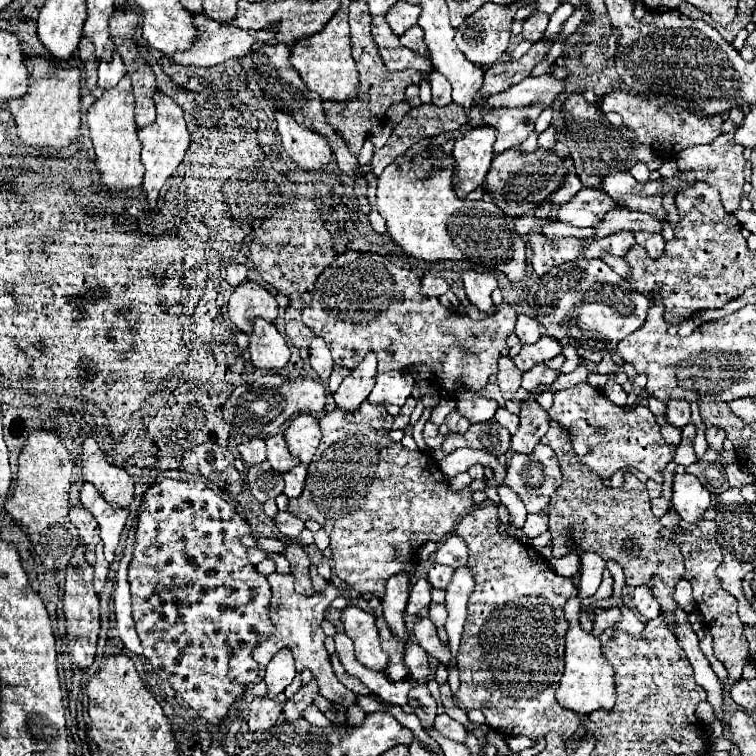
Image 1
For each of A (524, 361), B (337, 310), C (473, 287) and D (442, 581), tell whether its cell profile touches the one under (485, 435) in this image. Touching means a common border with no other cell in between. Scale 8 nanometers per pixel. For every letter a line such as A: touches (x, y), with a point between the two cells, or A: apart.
A: apart
B: touches (482, 422)
C: apart
D: apart

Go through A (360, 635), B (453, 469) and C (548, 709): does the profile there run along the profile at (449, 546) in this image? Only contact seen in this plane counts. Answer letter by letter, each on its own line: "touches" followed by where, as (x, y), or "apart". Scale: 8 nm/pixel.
A: apart
B: apart
C: touches (466, 544)

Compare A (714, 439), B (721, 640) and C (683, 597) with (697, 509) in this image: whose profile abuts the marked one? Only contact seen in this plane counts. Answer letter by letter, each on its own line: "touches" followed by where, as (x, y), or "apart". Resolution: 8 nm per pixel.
A: apart
B: touches (676, 512)
C: apart

